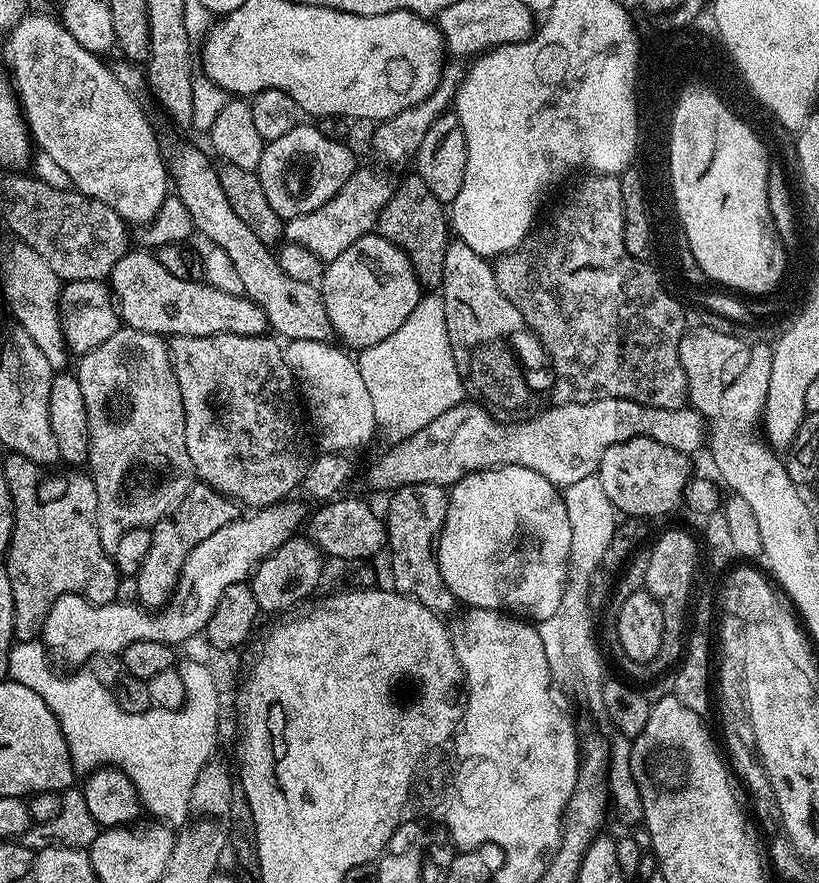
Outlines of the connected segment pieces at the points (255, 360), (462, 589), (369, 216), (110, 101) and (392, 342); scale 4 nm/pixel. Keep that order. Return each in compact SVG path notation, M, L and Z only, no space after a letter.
M223 332L209 336L174 336L168 340L178 390L182 390L184 399L186 451L190 453L196 480L209 484L216 492L235 500L237 505L249 504L252 510L289 499L308 473L314 456L304 437L306 420L302 415L296 377L290 366L286 366L281 345L276 345L275 339L268 339L267 335L243 336Z
M526 466L487 468L462 478L457 484L451 485L448 492L446 522L440 531L440 542L436 545L436 557L446 586L455 594L461 605L468 608L494 608L515 614L520 618L527 618L532 622L554 618L554 614L558 614L558 606L562 606L562 594L568 584L568 559L570 558L570 517L566 514L566 502L561 489L557 485L546 482L542 474L534 470L526 470Z
M364 166L352 172L346 184L325 205L308 214L298 215L284 226L284 240L305 246L322 262L338 258L347 246L369 235L376 226L382 206L392 197L393 183L382 174Z
M27 13L7 36L14 91L35 147L66 170L73 189L100 199L129 225L140 226L151 221L169 195L170 174L160 154L156 134L137 97L118 82L115 71L108 68L99 55L80 46L55 17Z
M421 295L418 306L410 310L410 318L390 334L390 338L382 338L374 346L363 349L359 353L358 363L362 382L366 382L366 391L370 393L370 402L374 402L374 418L377 429L389 436L389 441L399 442L418 434L434 418L438 418L446 410L458 406L465 399L464 383L458 374L458 366L454 366L454 354L450 350L450 338L446 330L446 306L443 295Z

